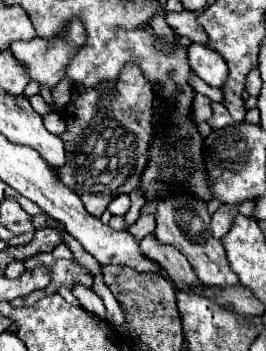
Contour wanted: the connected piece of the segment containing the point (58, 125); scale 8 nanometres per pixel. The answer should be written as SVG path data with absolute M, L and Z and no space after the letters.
M50 112L50 114L44 116L44 126L46 126L46 130L50 130L52 134L60 134L60 132L64 130L64 120L60 118L60 114Z

